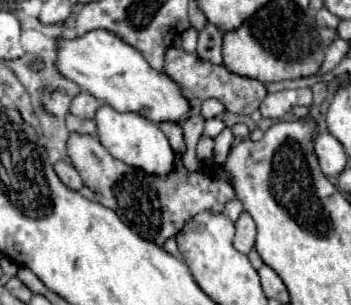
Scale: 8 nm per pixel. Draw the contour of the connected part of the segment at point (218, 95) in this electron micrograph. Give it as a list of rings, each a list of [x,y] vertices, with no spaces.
[[[169,47],[167,53],[165,53],[165,75],[169,75],[183,89],[185,95],[197,97],[201,101],[215,97],[231,113],[251,115],[261,105],[261,99],[265,99],[265,95],[267,95],[267,89],[261,81],[235,75],[223,65],[213,65],[213,69],[211,69],[209,61],[203,61],[195,53],[187,53],[187,51],[175,49],[175,47]]]

